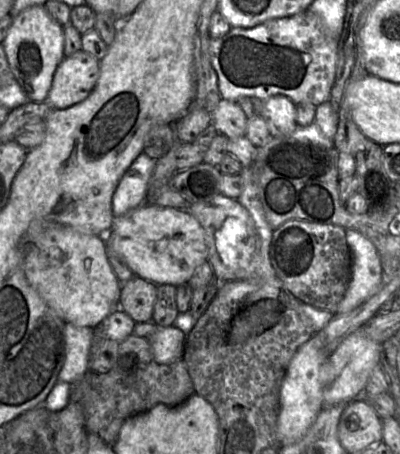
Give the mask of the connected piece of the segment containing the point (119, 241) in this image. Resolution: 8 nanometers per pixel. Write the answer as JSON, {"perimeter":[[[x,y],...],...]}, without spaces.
{"perimeter":[[[142,204],[114,219],[111,230],[104,237],[137,276],[156,285],[175,287],[186,283],[195,269],[208,260],[204,231],[198,219],[187,210]]]}

